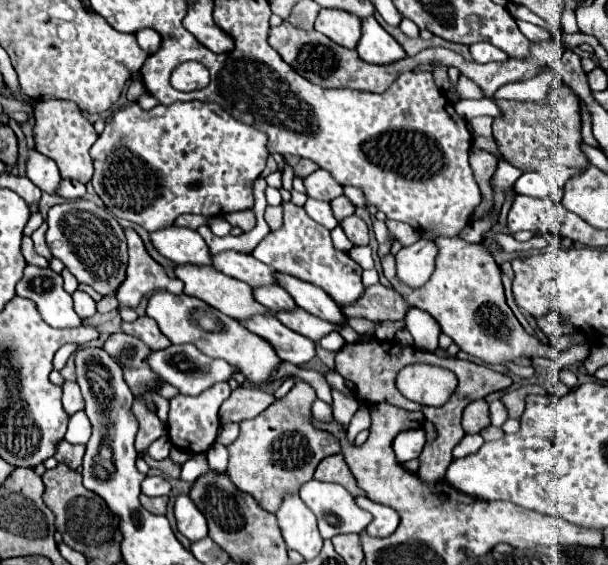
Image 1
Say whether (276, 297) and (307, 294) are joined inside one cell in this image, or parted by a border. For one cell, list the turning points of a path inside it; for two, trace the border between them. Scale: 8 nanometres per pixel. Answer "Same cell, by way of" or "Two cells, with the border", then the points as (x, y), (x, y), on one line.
Two cells, with the border (277, 284), (279, 285), (279, 287), (282, 287), (283, 289), (287, 290), (287, 293), (295, 300), (295, 303), (298, 305), (298, 308)

